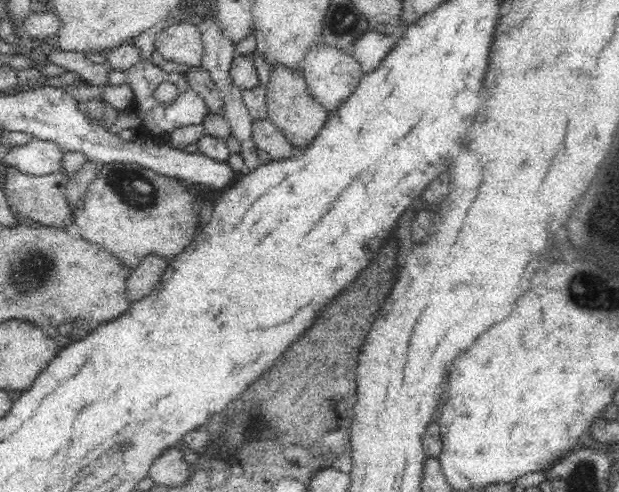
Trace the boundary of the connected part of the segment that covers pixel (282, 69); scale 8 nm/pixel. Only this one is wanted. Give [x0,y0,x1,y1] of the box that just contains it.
[266,64,331,149]

